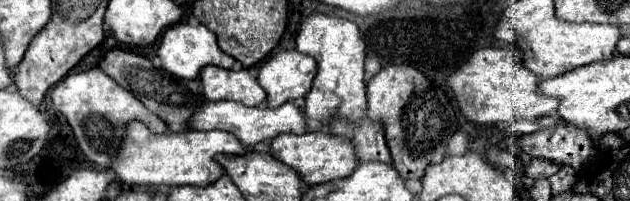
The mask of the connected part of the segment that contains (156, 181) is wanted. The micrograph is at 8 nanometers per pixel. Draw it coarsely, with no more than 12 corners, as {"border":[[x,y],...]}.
{"border":[[127,125],[111,169],[129,185],[213,185],[229,131]]}

